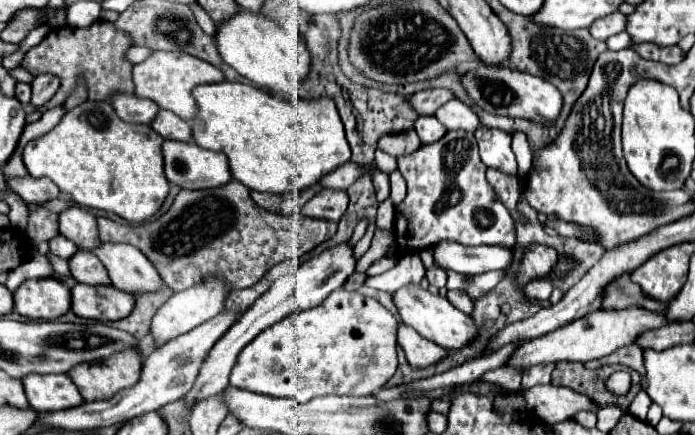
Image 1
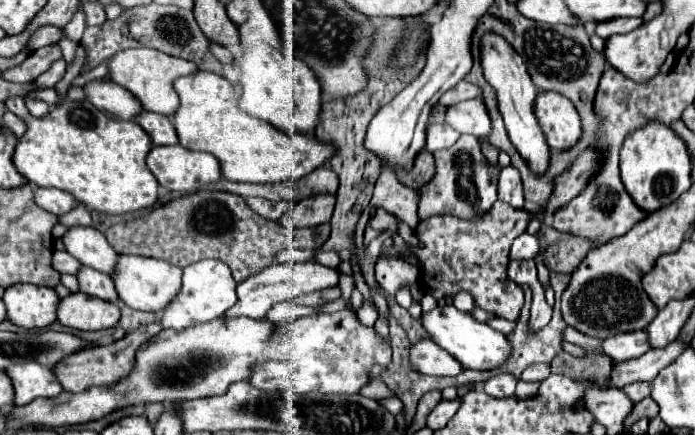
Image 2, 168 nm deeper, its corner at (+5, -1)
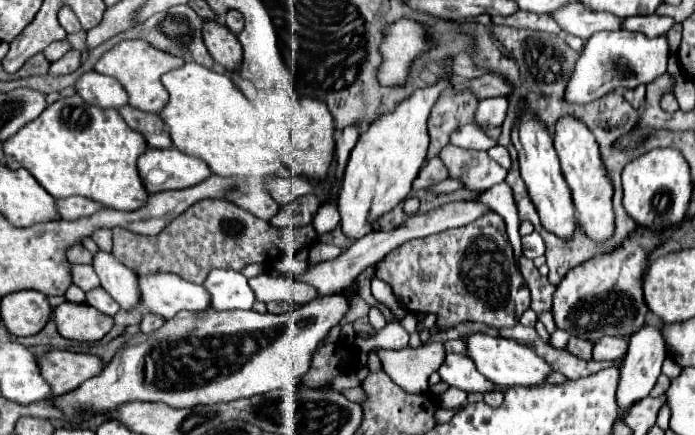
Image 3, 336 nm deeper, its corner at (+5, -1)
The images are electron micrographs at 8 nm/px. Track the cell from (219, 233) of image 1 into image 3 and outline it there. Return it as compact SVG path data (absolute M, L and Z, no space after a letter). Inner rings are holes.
M202 199L178 215L160 235L140 237L128 229L112 229L114 247L112 253L118 261L130 267L136 275L152 271L172 271L180 277L202 283L210 269L234 269L242 271L250 263L270 263L280 255L282 229L254 217L252 213L232 205L224 199Z

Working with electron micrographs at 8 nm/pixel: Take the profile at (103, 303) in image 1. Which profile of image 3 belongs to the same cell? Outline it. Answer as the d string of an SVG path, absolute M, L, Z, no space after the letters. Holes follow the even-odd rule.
M64 301L54 309L54 321L62 337L76 341L100 341L114 325L114 319L104 317L98 309L70 301Z

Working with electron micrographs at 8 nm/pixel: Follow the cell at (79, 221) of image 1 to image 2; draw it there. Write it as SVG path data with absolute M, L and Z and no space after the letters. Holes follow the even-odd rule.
M72 227L62 241L66 245L66 251L86 267L92 267L110 277L116 273L118 253L110 247L100 231L92 227Z

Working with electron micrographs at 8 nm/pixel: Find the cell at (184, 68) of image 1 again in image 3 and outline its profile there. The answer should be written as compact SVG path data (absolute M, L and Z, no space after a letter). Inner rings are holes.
M132 39L132 41L122 41L116 47L112 47L108 53L104 53L98 59L94 69L102 75L116 77L122 83L122 87L128 91L132 107L144 109L148 113L160 113L168 103L168 91L164 89L160 77L172 69L182 67L182 65L184 65L184 59L168 55L160 49L154 49L144 39Z

